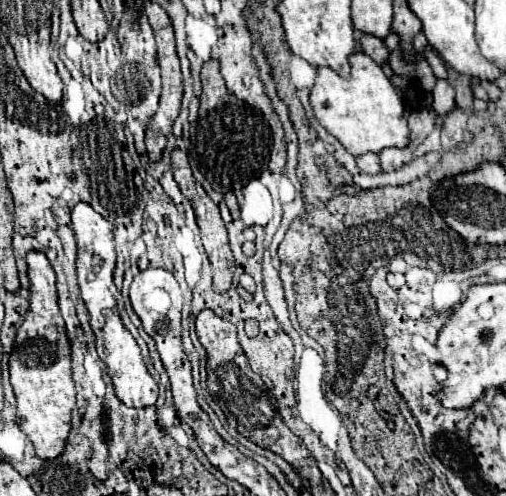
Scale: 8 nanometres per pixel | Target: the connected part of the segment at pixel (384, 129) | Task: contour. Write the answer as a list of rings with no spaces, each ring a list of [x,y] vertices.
[[[354,53],[350,57],[350,65],[350,79],[342,79],[330,67],[318,69],[318,77],[310,93],[310,101],[318,121],[352,155],[380,153],[386,147],[404,149],[410,143],[408,107],[394,89],[392,81],[384,75],[382,67],[366,53]]]

